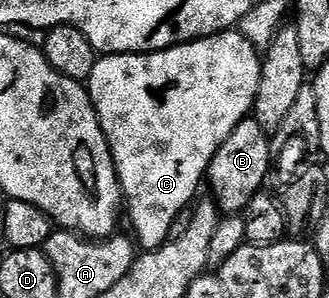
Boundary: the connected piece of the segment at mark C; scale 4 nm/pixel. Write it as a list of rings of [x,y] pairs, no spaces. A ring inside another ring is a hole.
[[[236,28],[223,30],[220,34],[199,38],[193,42],[183,42],[180,46],[171,46],[168,50],[155,50],[152,54],[105,54],[97,57],[94,72],[90,72],[86,83],[88,95],[94,104],[94,112],[102,124],[102,132],[106,136],[112,159],[116,165],[122,198],[126,203],[126,210],[128,206],[128,218],[132,221],[133,232],[131,231],[131,233],[141,247],[144,245],[145,251],[159,250],[168,241],[170,226],[183,215],[180,213],[184,209],[187,211],[193,205],[194,199],[197,197],[195,194],[199,192],[200,186],[202,190],[202,183],[208,173],[208,166],[212,163],[212,158],[218,152],[218,148],[222,148],[222,144],[228,139],[230,132],[234,132],[234,128],[238,128],[238,124],[251,115],[252,106],[258,96],[261,61],[261,51]]]

